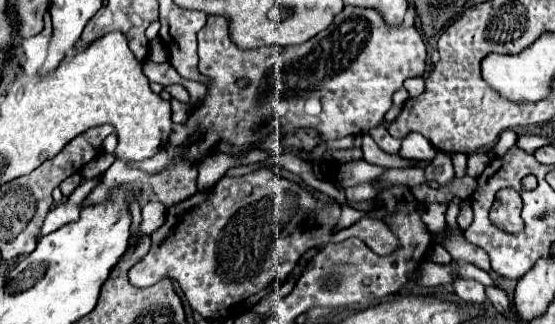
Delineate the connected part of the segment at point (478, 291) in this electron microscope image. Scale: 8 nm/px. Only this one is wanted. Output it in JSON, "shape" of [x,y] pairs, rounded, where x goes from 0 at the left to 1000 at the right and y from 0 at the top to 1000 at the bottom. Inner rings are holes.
{"shape":[[[822,849],[814,880],[818,880],[818,904],[840,935],[872,935],[872,923],[876,923],[872,880],[854,861],[832,861]]]}

